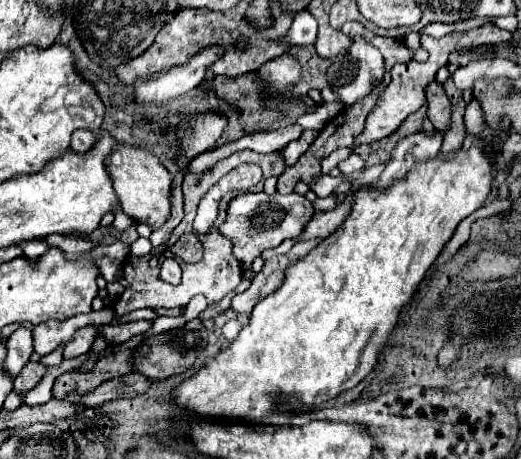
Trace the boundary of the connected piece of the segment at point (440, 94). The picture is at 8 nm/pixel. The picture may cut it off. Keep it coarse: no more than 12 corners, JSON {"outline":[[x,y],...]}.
{"outline":[[439,82],[427,86],[427,118],[445,136],[451,102]]}

